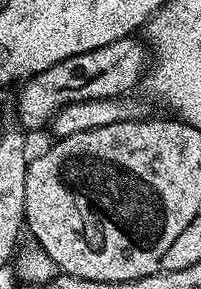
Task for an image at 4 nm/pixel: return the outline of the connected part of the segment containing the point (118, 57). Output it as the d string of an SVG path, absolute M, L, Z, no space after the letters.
M129 36L114 40L114 44L102 44L102 48L94 48L90 52L82 52L78 56L70 56L70 60L62 60L62 64L54 64L54 68L46 68L46 72L38 72L33 78L27 79L19 87L20 95L16 98L16 114L19 125L25 131L31 132L39 126L47 127L52 117L66 104L78 104L82 100L98 100L99 98L116 98L120 94L135 91L136 85L141 85L146 71L150 66L150 50L139 37Z

